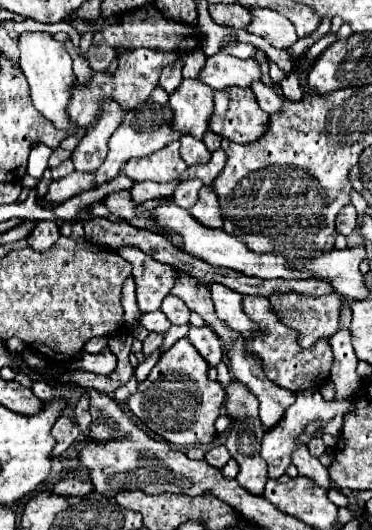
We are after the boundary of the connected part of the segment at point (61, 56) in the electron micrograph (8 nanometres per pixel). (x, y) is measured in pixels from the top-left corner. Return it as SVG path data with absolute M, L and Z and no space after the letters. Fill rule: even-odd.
M24 32L20 34L20 68L30 84L30 96L34 102L34 108L38 112L42 112L58 130L70 130L74 128L74 136L76 138L84 138L86 136L86 128L78 128L78 124L74 124L68 116L68 102L72 98L72 90L74 90L74 82L76 76L72 72L72 60L70 54L66 52L62 42L52 40L52 36L48 32Z

